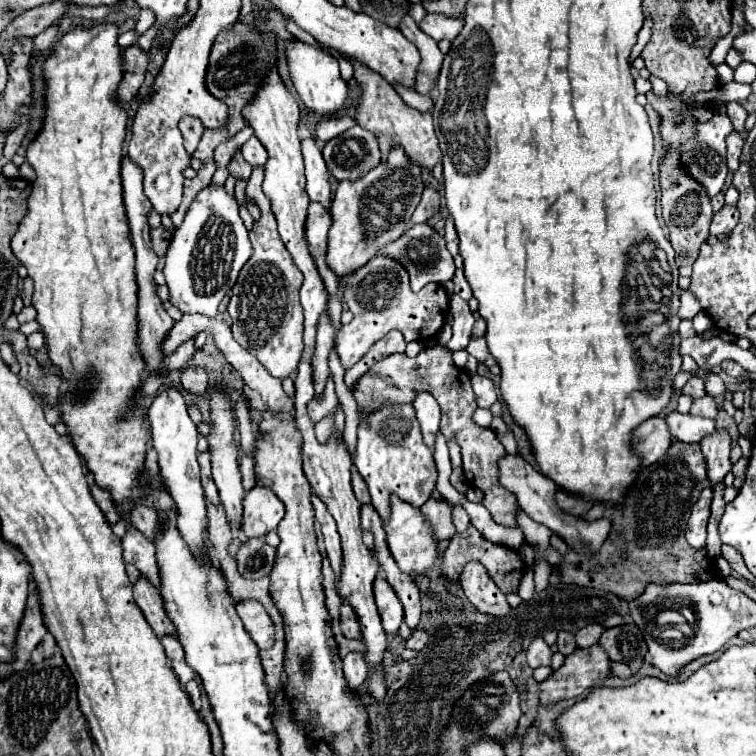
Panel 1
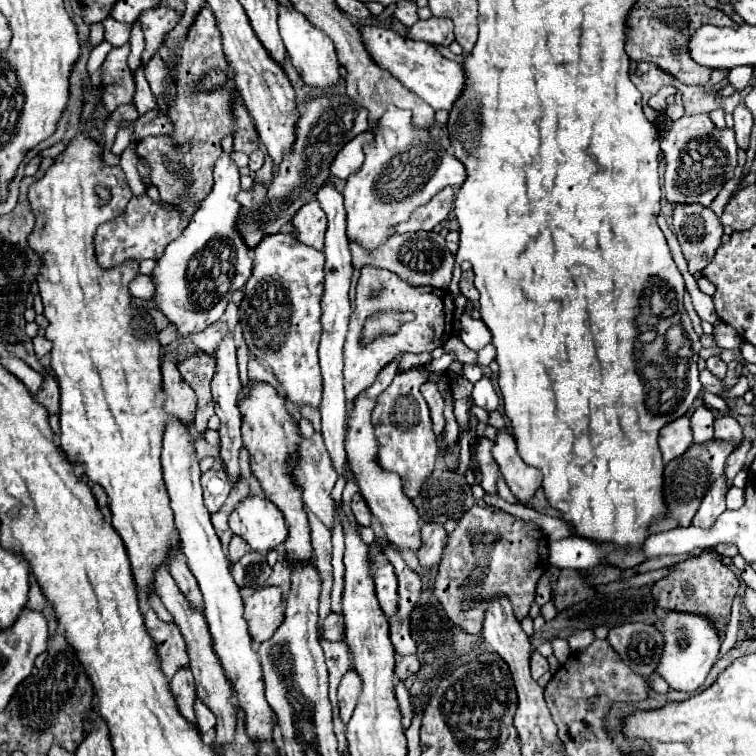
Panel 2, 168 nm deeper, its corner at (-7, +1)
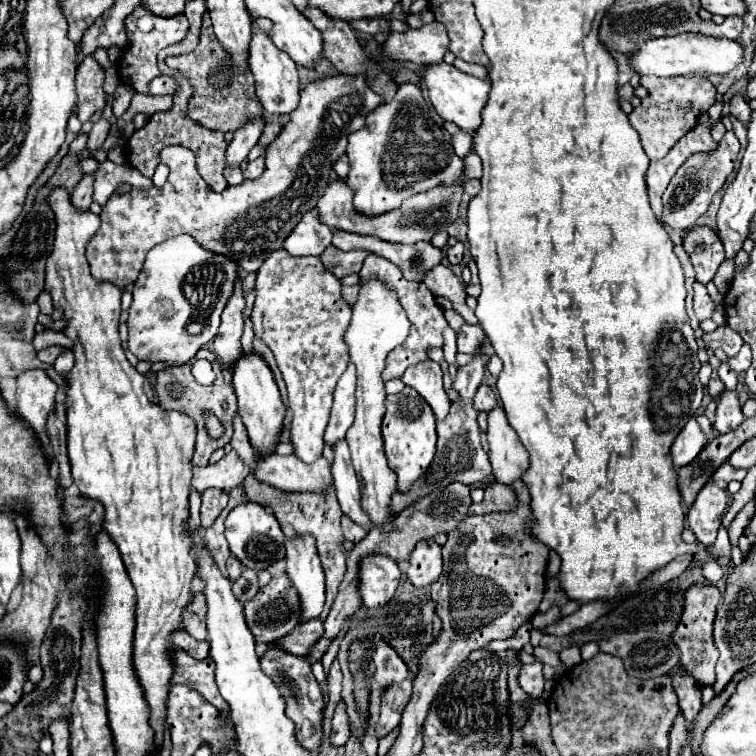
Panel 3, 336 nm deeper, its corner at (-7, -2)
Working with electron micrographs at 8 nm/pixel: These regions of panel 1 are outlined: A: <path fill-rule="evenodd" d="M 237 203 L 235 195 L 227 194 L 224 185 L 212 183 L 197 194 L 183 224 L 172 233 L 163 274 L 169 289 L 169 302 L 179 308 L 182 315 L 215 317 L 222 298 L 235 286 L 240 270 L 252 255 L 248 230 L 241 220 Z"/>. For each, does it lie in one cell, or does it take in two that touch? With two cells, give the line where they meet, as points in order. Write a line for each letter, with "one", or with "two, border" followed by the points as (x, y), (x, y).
A: one

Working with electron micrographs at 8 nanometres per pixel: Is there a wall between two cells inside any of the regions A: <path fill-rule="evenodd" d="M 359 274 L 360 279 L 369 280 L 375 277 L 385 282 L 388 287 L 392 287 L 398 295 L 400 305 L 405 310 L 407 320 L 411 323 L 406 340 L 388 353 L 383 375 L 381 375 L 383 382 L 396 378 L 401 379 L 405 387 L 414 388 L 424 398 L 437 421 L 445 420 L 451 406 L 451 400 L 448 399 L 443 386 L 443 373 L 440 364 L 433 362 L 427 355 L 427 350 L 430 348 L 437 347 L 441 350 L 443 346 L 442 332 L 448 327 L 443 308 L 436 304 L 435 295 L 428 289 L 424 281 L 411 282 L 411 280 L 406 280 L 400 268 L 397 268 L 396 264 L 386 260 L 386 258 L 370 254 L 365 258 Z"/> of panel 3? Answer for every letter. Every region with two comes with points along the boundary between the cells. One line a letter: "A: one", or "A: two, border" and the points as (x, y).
A: two, border (429, 359), (413, 363), (403, 372), (401, 379)

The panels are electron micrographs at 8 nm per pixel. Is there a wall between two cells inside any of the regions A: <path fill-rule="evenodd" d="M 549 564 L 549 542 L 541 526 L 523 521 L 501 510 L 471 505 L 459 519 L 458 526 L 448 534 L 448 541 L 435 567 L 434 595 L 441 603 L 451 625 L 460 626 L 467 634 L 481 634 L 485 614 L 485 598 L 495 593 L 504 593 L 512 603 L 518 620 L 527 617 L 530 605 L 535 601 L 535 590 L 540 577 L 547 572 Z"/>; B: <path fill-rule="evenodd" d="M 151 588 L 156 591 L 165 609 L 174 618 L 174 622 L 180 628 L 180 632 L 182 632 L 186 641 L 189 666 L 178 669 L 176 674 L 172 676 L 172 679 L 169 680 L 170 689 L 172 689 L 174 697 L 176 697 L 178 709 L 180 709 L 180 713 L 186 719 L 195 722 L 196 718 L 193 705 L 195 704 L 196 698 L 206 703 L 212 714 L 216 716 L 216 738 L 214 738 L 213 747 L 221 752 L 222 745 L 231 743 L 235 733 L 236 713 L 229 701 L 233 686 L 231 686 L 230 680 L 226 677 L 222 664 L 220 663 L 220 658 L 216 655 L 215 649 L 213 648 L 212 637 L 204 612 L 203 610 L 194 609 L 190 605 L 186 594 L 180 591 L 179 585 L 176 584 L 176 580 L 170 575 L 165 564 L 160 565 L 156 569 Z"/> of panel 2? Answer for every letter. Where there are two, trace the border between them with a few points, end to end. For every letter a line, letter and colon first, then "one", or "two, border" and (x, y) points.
A: one
B: two, border (190, 665), (194, 681), (197, 697)

